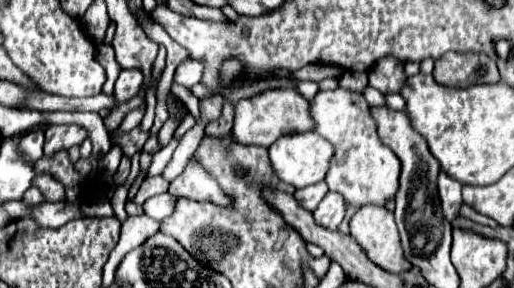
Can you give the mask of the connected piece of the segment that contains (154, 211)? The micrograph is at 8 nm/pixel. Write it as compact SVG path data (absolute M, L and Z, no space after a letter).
M160 193L160 195L154 195L154 197L146 199L144 205L142 205L142 209L144 209L144 213L146 213L148 217L160 221L160 219L164 219L166 215L172 213L174 201L176 201L176 199L174 199L170 193Z

